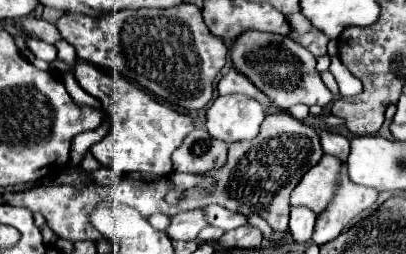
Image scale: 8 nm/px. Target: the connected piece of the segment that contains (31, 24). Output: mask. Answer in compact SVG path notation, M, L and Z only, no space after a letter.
M27 16L27 18L21 18L19 24L23 26L23 30L29 34L29 36L37 36L49 44L55 44L57 40L61 40L61 36L57 34L57 28L55 24L43 20L43 18L35 18L35 16Z

